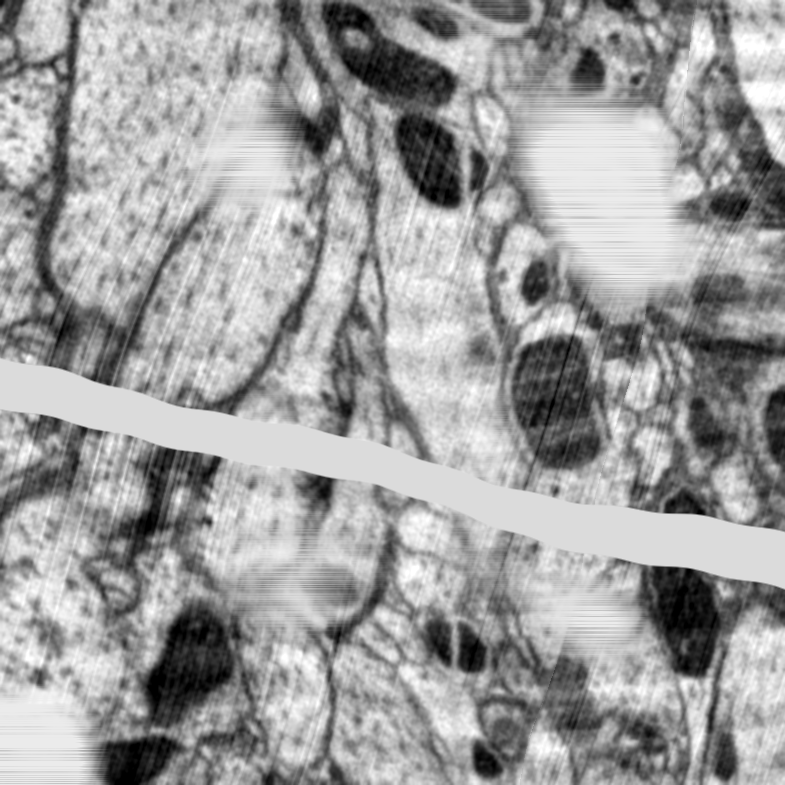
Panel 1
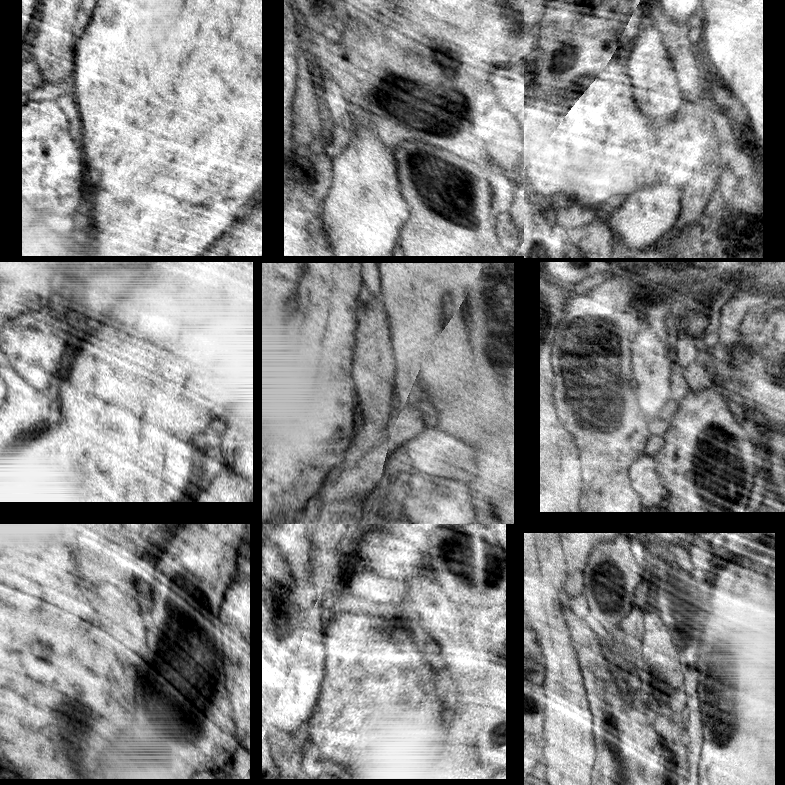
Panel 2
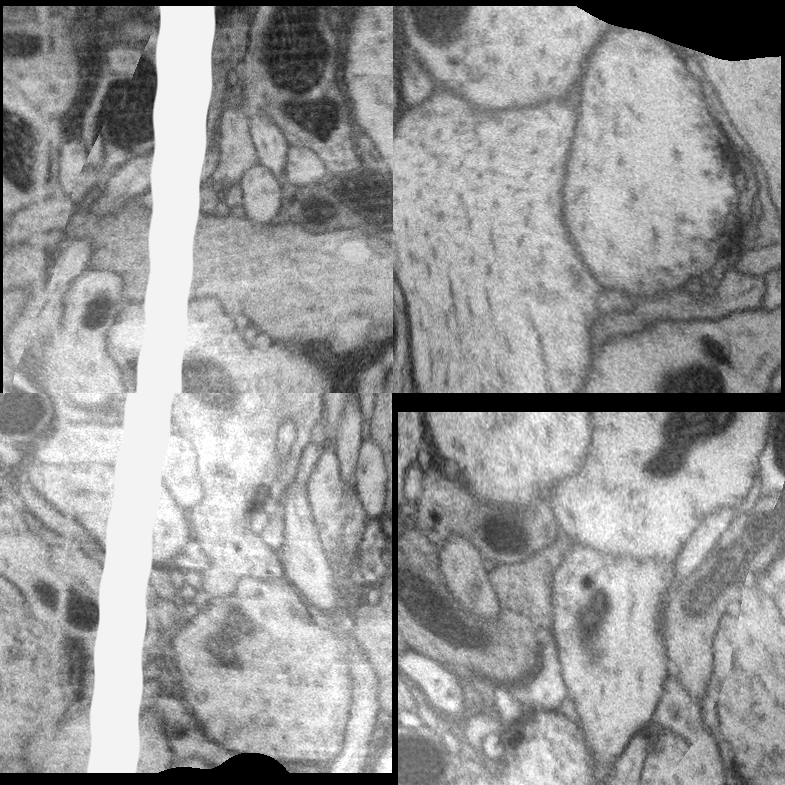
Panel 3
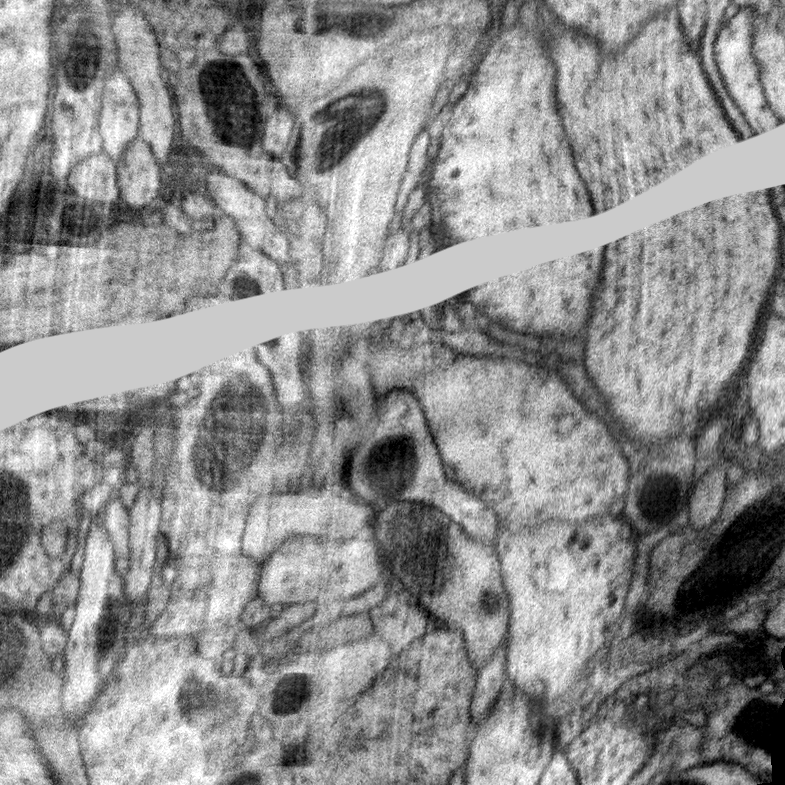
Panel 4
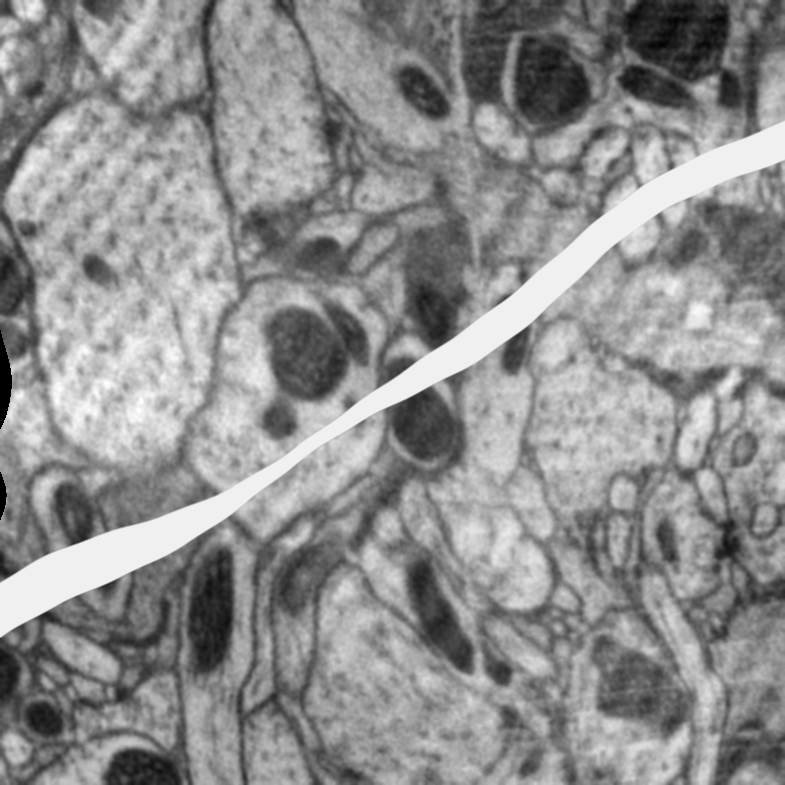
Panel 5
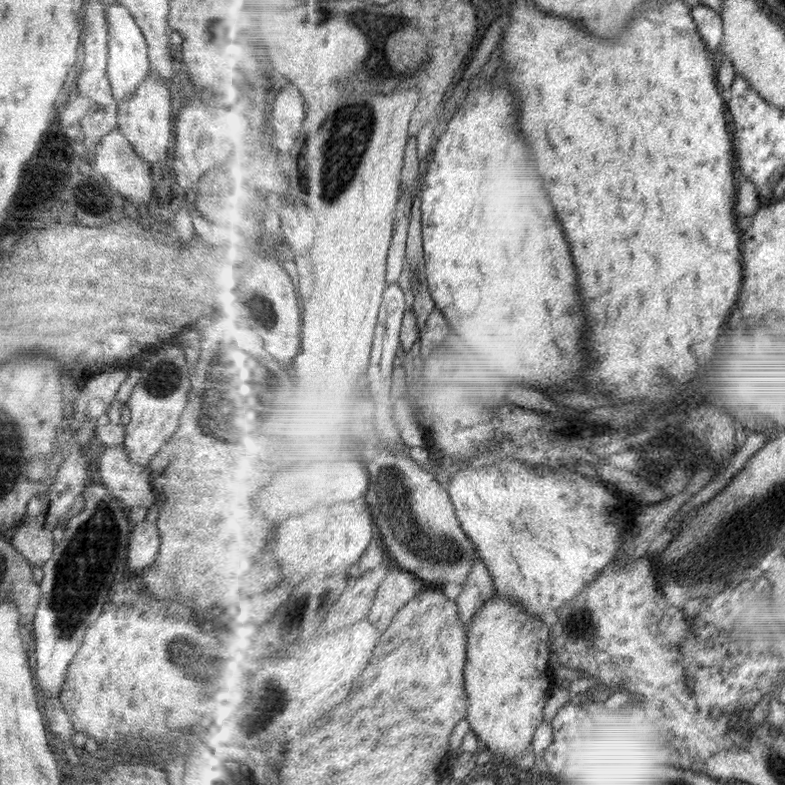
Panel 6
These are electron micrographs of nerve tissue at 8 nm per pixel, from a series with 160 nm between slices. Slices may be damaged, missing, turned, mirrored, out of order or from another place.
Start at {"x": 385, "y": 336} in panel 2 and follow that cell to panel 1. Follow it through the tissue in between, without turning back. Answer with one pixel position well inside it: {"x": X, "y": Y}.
{"x": 342, "y": 565}

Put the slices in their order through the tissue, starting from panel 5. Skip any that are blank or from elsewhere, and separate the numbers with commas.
5, 3, 4, 6, 1, 2

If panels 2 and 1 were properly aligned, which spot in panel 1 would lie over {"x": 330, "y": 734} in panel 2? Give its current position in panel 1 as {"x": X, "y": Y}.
{"x": 342, "y": 746}

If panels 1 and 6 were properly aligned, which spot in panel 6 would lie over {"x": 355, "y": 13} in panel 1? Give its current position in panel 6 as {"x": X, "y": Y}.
{"x": 412, "y": 22}

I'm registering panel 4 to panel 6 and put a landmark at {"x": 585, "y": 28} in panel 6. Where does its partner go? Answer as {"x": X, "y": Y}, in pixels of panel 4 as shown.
{"x": 589, "y": 7}

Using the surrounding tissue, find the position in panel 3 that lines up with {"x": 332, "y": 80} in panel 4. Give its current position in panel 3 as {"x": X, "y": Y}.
{"x": 21, "y": 103}

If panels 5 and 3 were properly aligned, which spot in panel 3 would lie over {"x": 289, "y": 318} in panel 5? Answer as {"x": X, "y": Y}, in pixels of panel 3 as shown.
{"x": 672, "y": 365}

